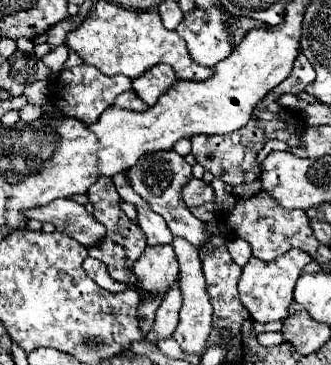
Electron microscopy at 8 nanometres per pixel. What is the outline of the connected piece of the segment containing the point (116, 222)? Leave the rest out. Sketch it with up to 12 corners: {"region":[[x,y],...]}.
{"region":[[99,177],[89,193],[93,217],[107,235],[87,247],[109,275],[137,285],[133,263],[147,241],[121,211],[111,177]]}

